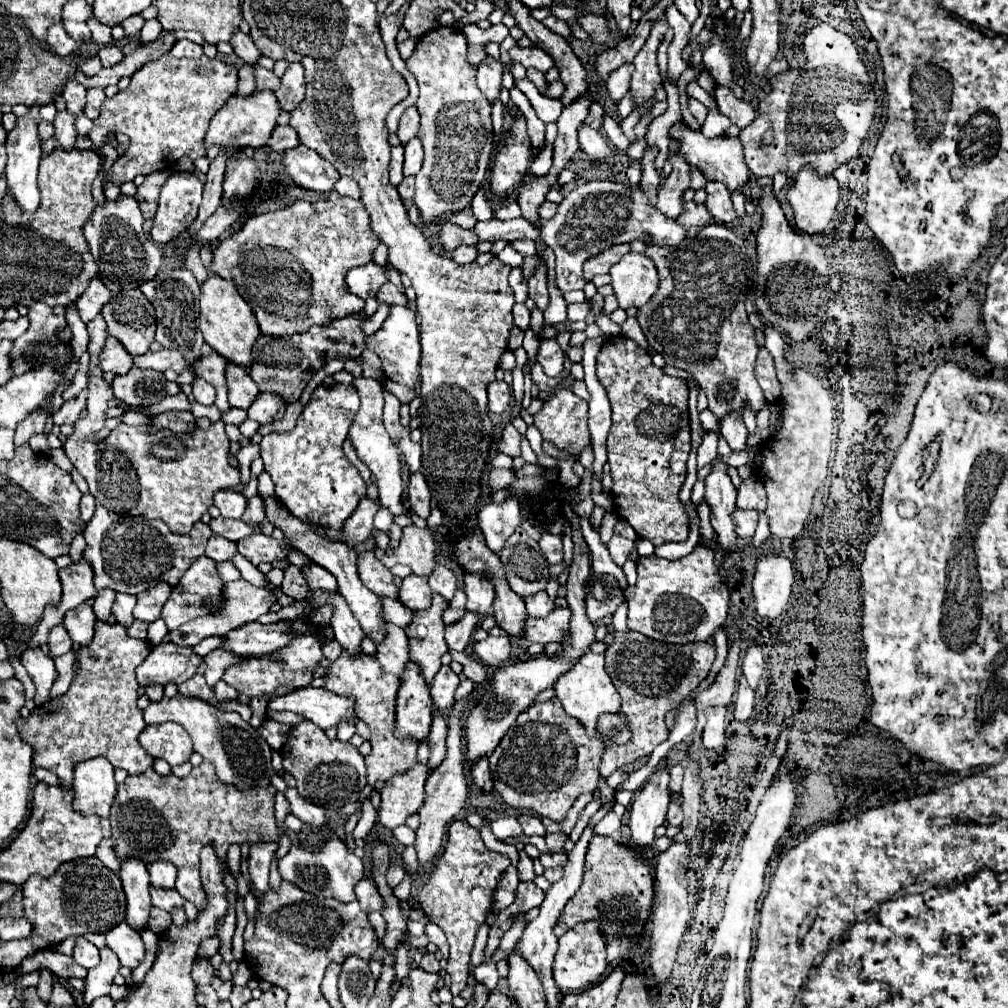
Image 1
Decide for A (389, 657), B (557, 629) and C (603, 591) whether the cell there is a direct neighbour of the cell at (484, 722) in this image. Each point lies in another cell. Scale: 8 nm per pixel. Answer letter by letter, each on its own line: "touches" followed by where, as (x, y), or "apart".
A: apart
B: touches (569, 624)
C: touches (583, 600)

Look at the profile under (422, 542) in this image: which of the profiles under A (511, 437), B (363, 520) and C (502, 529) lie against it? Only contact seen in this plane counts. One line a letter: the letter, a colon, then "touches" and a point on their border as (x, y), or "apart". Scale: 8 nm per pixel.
A: apart
B: apart
C: apart

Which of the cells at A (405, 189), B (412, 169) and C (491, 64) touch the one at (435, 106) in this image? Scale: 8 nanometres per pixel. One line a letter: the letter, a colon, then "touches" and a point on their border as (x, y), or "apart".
A: touches (414, 188)
B: touches (422, 155)
C: touches (479, 88)

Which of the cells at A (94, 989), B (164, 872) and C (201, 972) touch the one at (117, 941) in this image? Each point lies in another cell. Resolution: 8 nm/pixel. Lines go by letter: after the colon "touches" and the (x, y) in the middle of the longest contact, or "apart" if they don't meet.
A: touches (114, 954)
B: apart
C: apart

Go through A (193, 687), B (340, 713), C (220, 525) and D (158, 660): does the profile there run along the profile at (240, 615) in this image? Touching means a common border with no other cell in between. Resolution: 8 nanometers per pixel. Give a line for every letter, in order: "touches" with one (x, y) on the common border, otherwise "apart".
A: apart
B: apart
C: apart
D: touches (180, 645)

